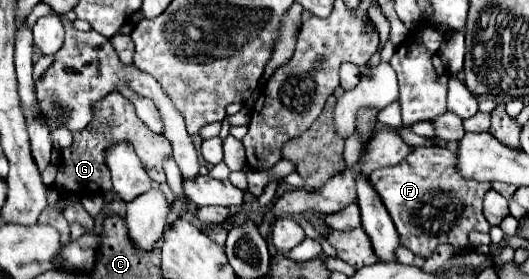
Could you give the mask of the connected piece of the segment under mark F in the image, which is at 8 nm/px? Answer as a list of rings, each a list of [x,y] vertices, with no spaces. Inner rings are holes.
[[[415,147],[399,165],[375,169],[369,181],[381,195],[397,227],[401,245],[417,257],[431,257],[441,243],[449,243],[455,249],[455,255],[463,255],[471,251],[471,231],[489,233],[491,229],[481,213],[481,203],[491,189],[491,183],[477,183],[459,177],[459,171],[455,169],[455,153],[447,147]],[[431,203],[437,203],[437,209]]]

